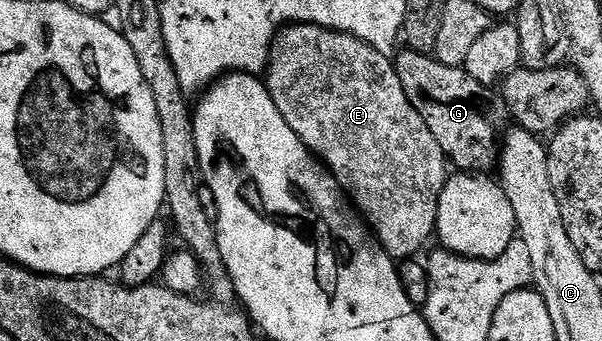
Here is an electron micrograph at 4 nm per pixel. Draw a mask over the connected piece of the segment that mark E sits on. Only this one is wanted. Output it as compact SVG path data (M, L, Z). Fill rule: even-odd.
M291 23L283 27L274 42L270 44L270 62L266 64L264 82L270 91L272 101L276 101L276 109L280 109L284 121L288 121L289 127L292 128L292 133L296 133L296 137L300 137L300 141L304 141L306 148L326 164L326 168L336 177L336 181L342 186L350 202L360 212L379 245L390 254L390 258L395 261L415 258L419 254L417 251L429 239L435 238L438 225L438 202L448 178L448 170L446 171L448 160L446 154L440 149L436 137L432 137L432 129L428 129L428 125L424 125L424 117L420 117L420 113L416 113L412 101L408 101L408 97L404 93L404 85L400 85L398 68L392 62L391 56L376 53L376 49L372 49L372 45L351 35L346 35L342 31L330 31L326 27L317 27L311 23Z

